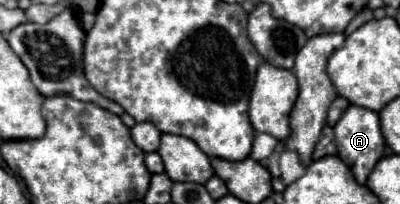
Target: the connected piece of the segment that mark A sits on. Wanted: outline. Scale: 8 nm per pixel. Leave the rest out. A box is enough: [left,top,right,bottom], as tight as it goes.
[334,106,384,184]

